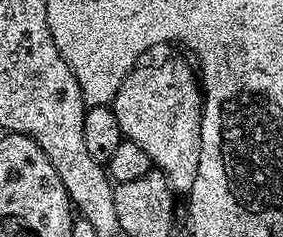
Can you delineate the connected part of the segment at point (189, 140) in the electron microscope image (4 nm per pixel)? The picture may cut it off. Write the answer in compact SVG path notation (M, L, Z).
M170 56L155 64L139 63L120 82L112 105L123 137L136 142L148 154L151 165L166 177L176 194L192 190L192 182L196 182L200 170L202 149L202 89L191 61L182 56Z

